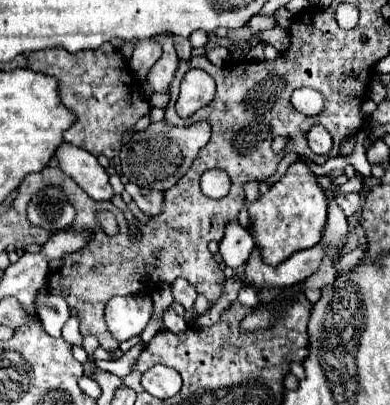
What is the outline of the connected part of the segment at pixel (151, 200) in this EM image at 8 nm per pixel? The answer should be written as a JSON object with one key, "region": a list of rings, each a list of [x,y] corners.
{"region":[[[127,183],[127,193],[133,197],[133,201],[137,203],[137,207],[147,213],[147,215],[157,215],[161,211],[163,205],[163,193],[161,191],[149,191],[149,193],[141,193],[141,189],[133,183]]]}

